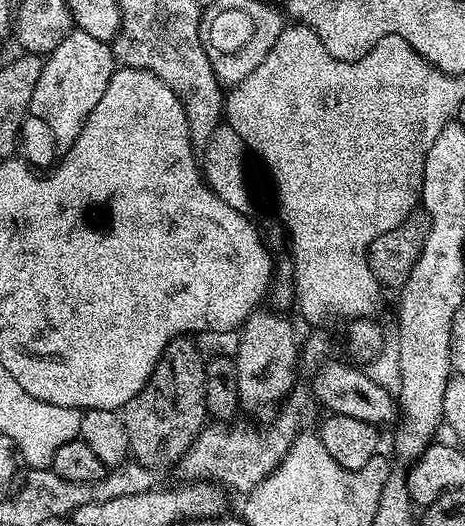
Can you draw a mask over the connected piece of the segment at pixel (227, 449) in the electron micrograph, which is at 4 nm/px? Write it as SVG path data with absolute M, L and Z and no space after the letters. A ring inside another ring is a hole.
M296 390L275 413L276 421L266 425L264 432L252 424L233 423L229 426L224 422L209 423L201 430L200 437L192 443L186 455L180 459L178 472L181 472L183 479L188 482L206 480L228 490L237 488L241 494L247 494L258 487L286 458L296 437L301 435L307 429L304 427L311 422L312 406L314 408L313 397L309 393L307 396L306 393Z

